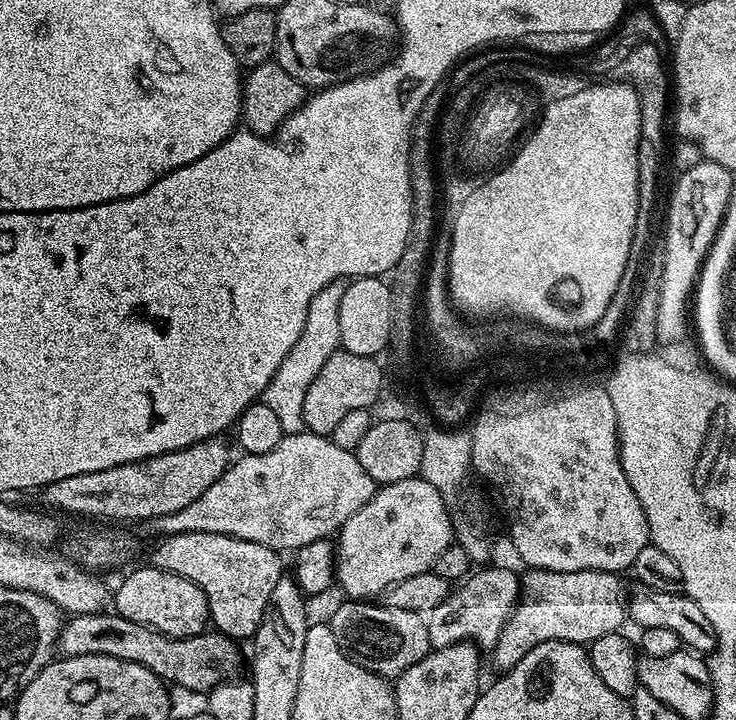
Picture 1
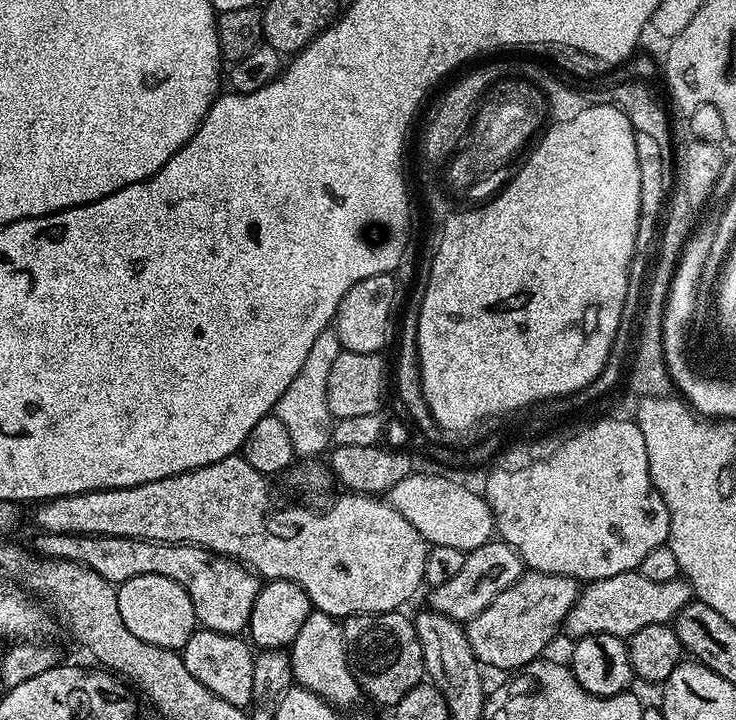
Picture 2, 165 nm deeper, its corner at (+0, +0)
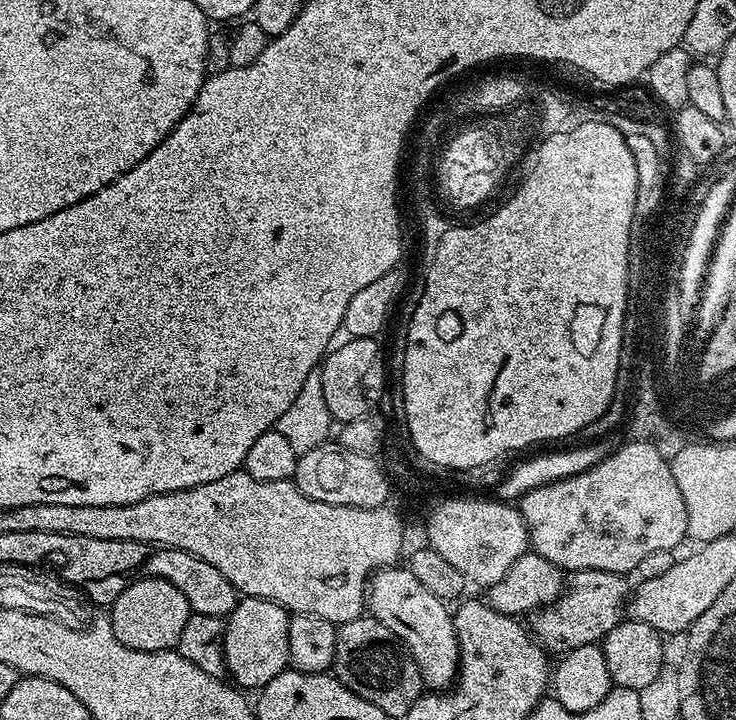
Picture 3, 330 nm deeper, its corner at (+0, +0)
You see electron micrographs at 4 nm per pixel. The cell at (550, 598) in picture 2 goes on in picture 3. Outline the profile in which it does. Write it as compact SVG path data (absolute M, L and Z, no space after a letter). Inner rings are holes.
M606 570L572 572L567 577L566 587L560 597L531 617L533 620L530 628L535 639L549 653L556 652L555 654L603 641L604 636L610 634L610 630L614 630L614 626L620 623L620 611L623 608L625 611L626 601L630 596L630 584L628 588L624 580L627 579L621 573Z

